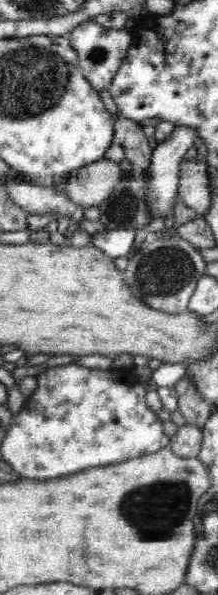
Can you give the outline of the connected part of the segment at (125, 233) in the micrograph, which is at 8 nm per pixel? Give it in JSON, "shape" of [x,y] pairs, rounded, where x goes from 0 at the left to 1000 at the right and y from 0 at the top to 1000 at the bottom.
{"shape":[[[541,385],[427,393],[413,412],[454,417],[518,435],[596,430],[628,418],[647,393],[638,388]]]}

